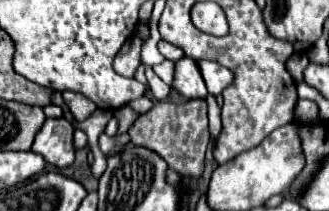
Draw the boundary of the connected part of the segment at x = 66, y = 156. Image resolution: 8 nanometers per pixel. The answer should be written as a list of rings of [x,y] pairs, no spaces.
[[[47,118],[43,128],[35,134],[31,150],[41,154],[49,164],[57,168],[67,168],[75,160],[73,148],[73,126],[65,118]]]

